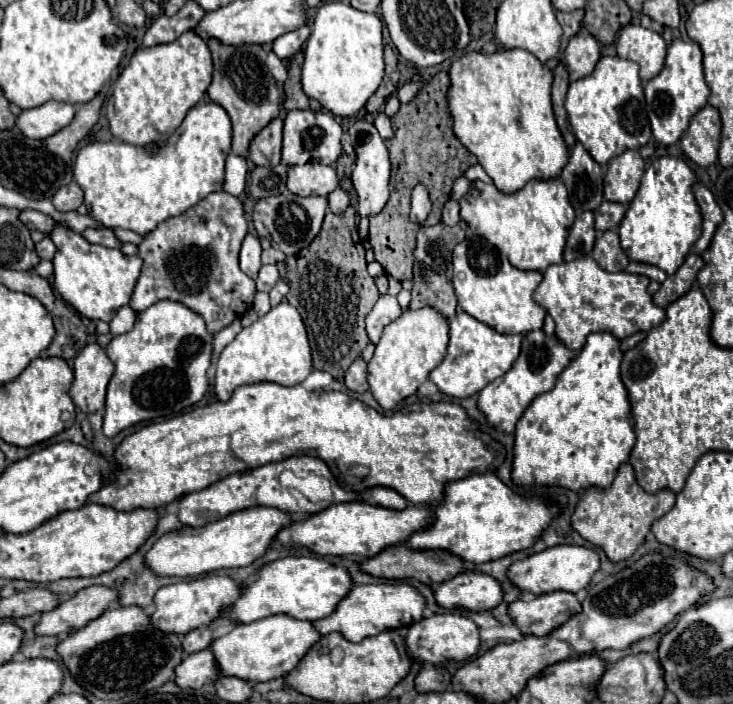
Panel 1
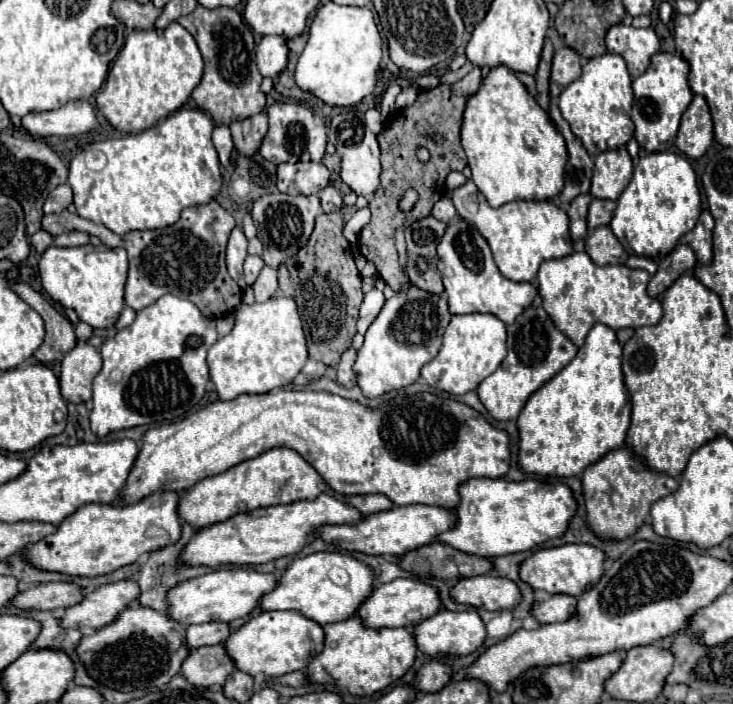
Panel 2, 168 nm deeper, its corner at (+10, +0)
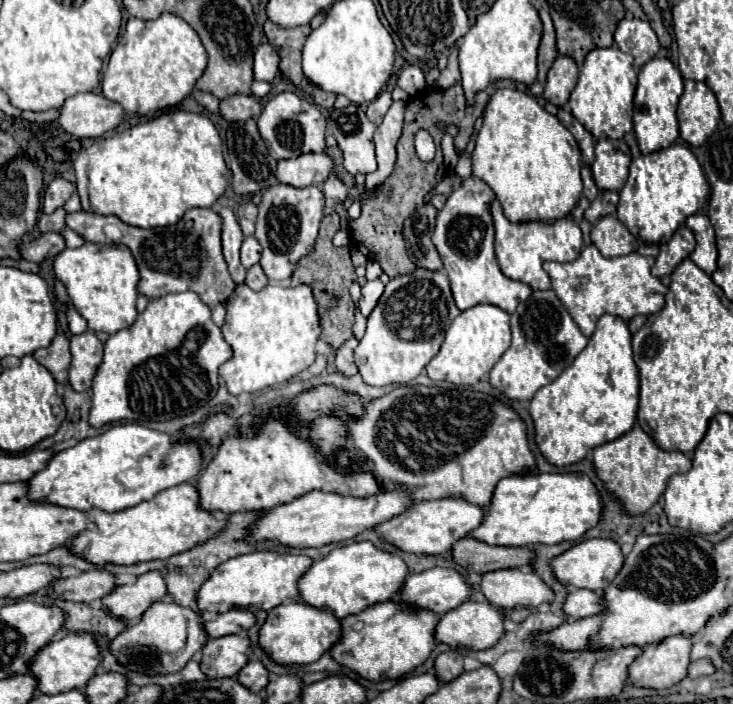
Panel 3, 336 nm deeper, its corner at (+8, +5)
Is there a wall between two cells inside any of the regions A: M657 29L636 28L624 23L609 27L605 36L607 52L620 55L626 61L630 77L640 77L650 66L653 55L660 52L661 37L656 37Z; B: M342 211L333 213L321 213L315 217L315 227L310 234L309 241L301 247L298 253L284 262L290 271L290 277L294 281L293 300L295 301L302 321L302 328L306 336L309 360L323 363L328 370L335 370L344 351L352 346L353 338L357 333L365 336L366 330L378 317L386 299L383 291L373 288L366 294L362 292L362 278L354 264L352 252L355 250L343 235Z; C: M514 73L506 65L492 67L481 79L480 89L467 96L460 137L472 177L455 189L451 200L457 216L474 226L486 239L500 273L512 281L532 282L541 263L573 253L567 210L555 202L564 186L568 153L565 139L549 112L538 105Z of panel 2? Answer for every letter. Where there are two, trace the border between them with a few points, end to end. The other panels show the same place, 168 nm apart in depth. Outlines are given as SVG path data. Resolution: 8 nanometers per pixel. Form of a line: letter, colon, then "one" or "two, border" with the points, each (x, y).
A: one
B: two, border (365, 294), (358, 308), (356, 319), (357, 332)
C: two, border (471, 178), (485, 200), (495, 207), (517, 199), (550, 198), (554, 200)

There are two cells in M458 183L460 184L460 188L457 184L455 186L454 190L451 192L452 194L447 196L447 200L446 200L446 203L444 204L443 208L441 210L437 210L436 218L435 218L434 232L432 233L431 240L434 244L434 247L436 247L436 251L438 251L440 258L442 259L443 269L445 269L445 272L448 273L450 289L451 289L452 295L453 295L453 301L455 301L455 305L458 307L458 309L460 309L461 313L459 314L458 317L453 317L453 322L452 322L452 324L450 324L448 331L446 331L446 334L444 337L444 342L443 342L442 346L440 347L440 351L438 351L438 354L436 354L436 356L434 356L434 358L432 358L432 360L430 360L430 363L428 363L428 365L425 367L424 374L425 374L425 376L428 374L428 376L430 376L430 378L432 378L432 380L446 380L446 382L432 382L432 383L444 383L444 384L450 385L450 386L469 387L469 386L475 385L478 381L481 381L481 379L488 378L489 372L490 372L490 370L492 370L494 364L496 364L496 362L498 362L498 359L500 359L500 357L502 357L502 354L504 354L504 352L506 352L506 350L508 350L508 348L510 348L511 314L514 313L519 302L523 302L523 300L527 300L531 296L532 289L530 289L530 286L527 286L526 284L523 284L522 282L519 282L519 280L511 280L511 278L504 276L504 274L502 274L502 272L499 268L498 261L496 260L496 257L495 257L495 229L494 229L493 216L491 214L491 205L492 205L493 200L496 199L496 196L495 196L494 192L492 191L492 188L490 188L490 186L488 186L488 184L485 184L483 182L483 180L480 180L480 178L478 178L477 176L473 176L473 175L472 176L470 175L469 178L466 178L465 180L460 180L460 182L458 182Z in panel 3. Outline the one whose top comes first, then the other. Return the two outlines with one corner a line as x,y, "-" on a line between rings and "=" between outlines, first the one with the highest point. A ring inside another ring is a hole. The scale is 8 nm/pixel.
470,175
469,178
460,180
458,183
460,188
457,184
451,192
452,194
447,196
443,208
437,210
434,232
431,238
442,259
443,269
448,273
453,301
455,301
455,305
460,311
473,308
477,304
492,304
502,308
507,314
512,314
519,302
523,302
531,296
532,289
530,289
530,286
519,282
519,280
511,280
511,278
504,276
499,268
495,257
495,229
491,214
491,205
496,196
492,188
477,176
=
477,304
453,317
440,351
425,367
424,374
428,374
432,380
446,380
432,383
466,387
475,385
481,379
488,378
494,364
510,348
510,343
511,314
492,304

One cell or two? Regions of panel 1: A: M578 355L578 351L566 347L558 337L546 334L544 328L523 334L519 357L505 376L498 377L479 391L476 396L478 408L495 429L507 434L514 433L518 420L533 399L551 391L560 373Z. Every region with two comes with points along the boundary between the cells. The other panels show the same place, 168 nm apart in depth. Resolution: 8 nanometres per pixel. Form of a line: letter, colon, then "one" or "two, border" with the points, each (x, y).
A: one

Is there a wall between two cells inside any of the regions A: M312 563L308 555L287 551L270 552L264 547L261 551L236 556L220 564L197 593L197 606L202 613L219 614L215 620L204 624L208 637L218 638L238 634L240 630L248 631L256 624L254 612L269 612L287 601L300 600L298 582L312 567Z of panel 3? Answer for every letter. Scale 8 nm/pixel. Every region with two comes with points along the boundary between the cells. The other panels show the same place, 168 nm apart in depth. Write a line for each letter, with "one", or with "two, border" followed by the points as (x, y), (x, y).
A: two, border (253, 612), (247, 608), (232, 608), (218, 613)

